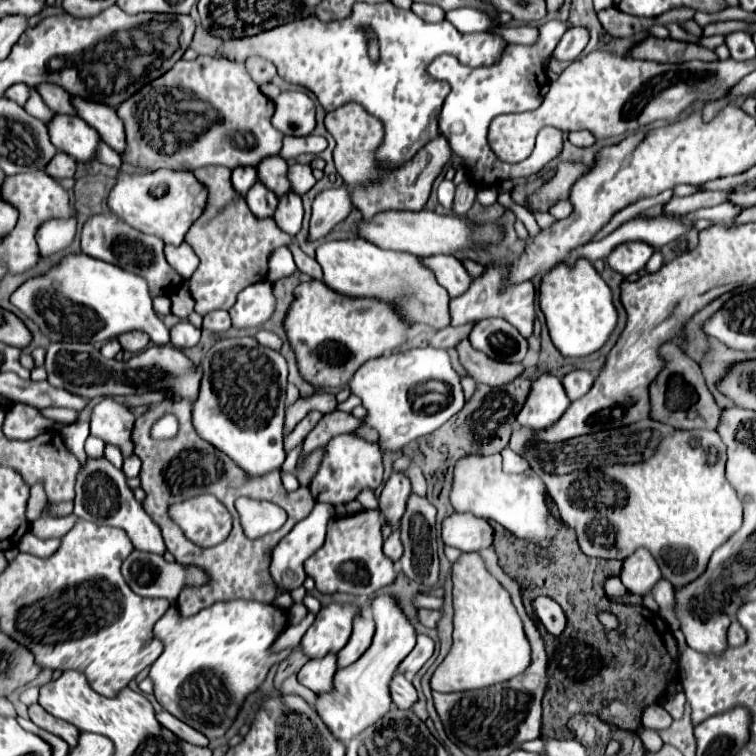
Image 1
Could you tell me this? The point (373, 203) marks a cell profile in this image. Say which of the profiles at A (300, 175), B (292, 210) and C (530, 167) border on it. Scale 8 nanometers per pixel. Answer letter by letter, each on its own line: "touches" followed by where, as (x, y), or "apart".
A: apart
B: apart
C: touches (447, 143)

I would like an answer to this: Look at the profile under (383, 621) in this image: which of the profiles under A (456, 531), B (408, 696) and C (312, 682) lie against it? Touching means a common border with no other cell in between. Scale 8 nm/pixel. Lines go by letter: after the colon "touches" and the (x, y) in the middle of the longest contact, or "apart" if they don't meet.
A: apart
B: touches (389, 690)
C: touches (332, 686)

